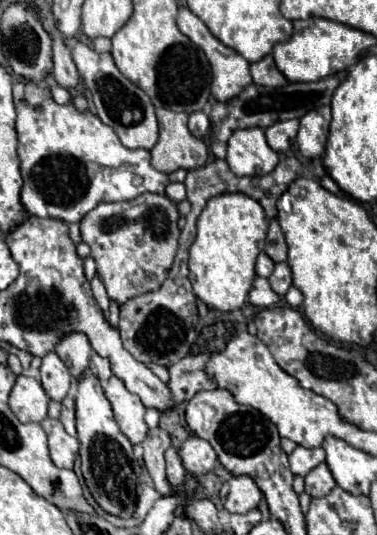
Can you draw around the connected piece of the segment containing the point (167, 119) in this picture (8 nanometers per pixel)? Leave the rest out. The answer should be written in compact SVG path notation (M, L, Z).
M165 108L157 110L159 140L151 150L151 164L163 174L171 174L179 168L193 170L205 166L209 150L203 140L191 136L187 130L187 114L171 112Z

